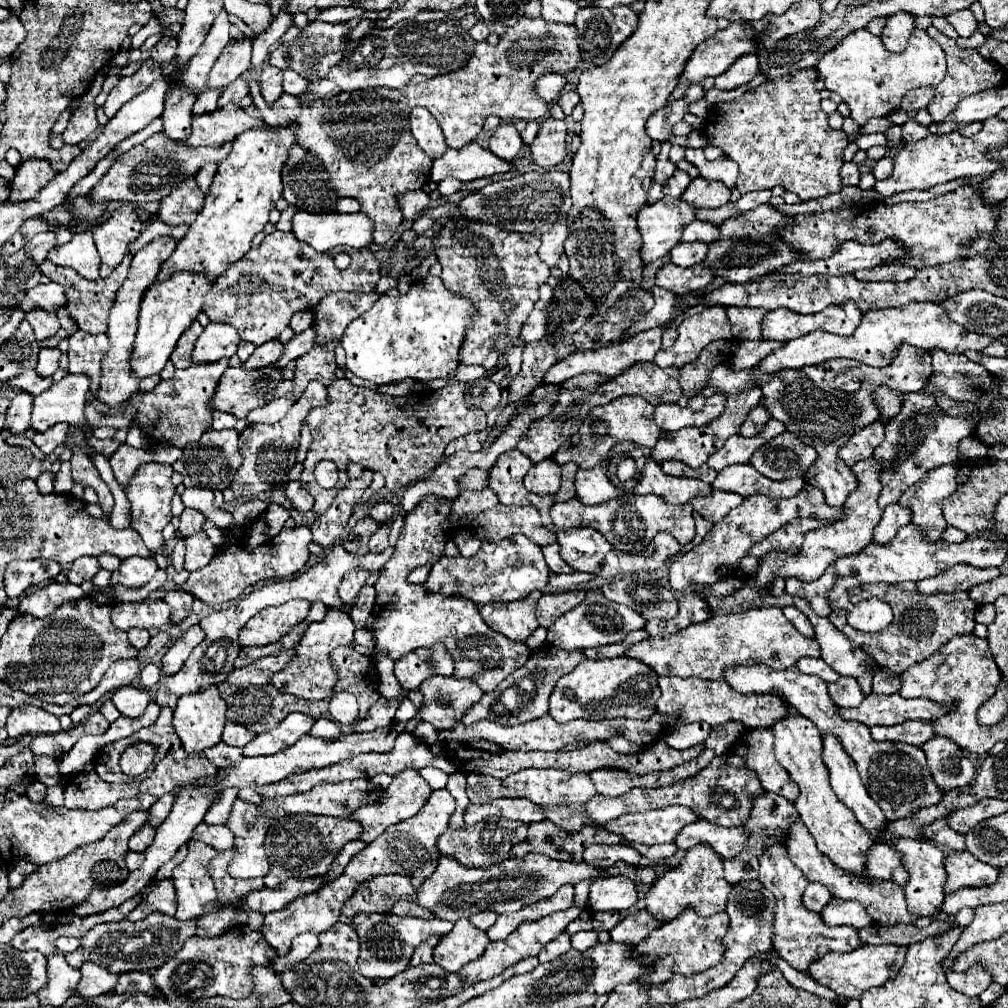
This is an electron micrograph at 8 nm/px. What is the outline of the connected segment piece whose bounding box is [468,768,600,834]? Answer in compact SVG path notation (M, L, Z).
M522 770L518 774L512 774L504 780L496 780L490 776L482 776L482 774L468 774L468 798L472 804L484 804L484 802L492 802L496 798L526 798L530 802L534 802L536 806L540 806L546 814L546 820L554 822L556 828L560 828L562 832L578 832L584 826L600 826L594 822L594 818L590 818L584 812L584 804L594 798L598 794L598 790L594 788L590 774L586 772L566 772L566 770Z

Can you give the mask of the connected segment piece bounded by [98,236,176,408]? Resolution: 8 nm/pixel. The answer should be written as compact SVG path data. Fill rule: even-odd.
M158 236L158 238L154 238L148 246L144 246L142 250L138 250L134 254L128 278L118 288L116 302L114 302L114 306L110 310L110 322L108 322L108 332L106 332L108 338L110 338L110 348L108 348L108 352L102 358L102 380L100 380L100 390L98 390L98 400L102 404L106 404L108 408L118 408L122 402L126 402L138 390L138 382L140 380L134 378L134 374L130 370L130 346L134 342L136 328L138 328L140 302L142 302L144 292L154 282L162 262L166 262L170 258L174 248L176 248L176 240L172 236Z

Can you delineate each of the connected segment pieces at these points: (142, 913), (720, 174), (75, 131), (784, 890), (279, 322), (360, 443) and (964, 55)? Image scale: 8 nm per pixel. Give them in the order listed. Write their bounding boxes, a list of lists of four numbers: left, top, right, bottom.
[[128,880,176,922],[686,148,738,190],[62,70,104,144],[758,846,864,972],[202,232,380,346],[300,378,486,518],[926,26,1006,122]]

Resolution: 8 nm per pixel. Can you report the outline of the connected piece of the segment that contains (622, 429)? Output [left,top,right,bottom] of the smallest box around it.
[554,396,660,470]

